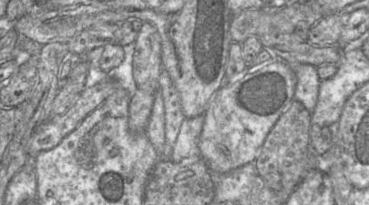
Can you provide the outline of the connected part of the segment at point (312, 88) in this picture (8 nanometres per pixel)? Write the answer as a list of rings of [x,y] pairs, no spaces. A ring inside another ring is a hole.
[[[289,64],[296,76],[294,100],[300,102],[312,114],[316,107],[321,79],[317,67],[306,64]]]

